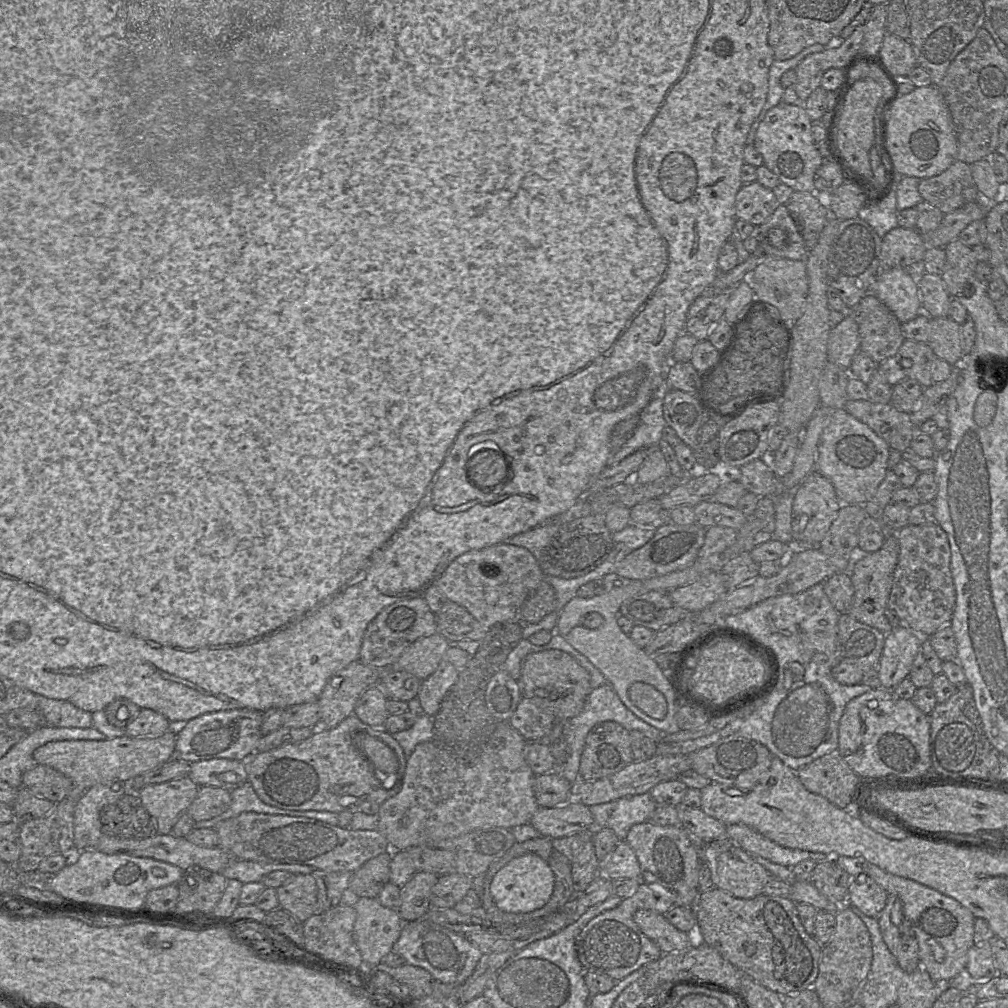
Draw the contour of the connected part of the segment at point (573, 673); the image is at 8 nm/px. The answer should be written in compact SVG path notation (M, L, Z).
M560 649L528 654L522 663L519 683L523 697L549 711L557 720L567 720L578 715L592 690L587 670L570 654Z

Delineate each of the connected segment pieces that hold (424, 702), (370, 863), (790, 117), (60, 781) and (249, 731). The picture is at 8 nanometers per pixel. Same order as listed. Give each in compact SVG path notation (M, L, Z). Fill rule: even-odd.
M442 659L438 668L422 681L418 697L423 713L434 717L447 691L456 683L460 670Z
M384 852L365 862L358 870L352 873L349 887L359 898L377 898L382 888L390 881L390 852Z
M780 102L769 109L759 124L754 146L763 157L764 165L795 192L815 193L814 178L822 160L813 138L812 120L804 108Z
M37 764L24 772L22 787L56 804L65 799L73 789L73 782L63 773L49 766Z
M252 709L218 711L198 716L184 725L172 725L176 736L175 757L189 763L225 758L245 761L256 752L262 737L263 713Z

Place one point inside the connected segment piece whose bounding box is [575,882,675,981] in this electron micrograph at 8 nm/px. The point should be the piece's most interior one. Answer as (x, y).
(611, 943)

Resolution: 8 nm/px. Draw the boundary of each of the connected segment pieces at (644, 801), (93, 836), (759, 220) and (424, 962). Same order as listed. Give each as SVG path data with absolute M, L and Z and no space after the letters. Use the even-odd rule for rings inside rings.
M650 791L622 797L616 800L616 807L608 819L607 826L616 833L620 840L625 840L630 827L650 820L656 807L657 803Z
M129 782L98 784L88 789L74 811L74 849L94 849L102 837L100 812L108 804L130 792Z
M758 181L744 183L735 198L736 220L759 226L771 216L777 205L772 189Z
M425 918L404 922L392 951L401 955L407 964L428 971L435 981L454 985L462 985L472 975L483 955L464 935Z

